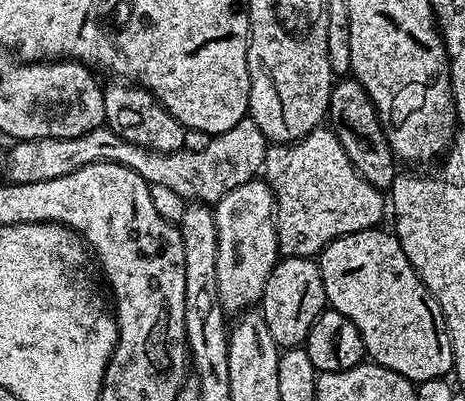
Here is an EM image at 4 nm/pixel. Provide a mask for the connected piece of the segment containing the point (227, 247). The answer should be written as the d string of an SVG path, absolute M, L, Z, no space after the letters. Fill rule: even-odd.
M255 179L244 183L240 187L236 187L232 191L228 191L228 195L224 195L216 202L213 210L214 218L216 219L216 291L220 295L223 312L227 315L238 315L243 311L249 310L251 307L257 306L261 302L264 283L268 283L268 275L272 275L274 264L280 259L278 252L278 232L276 231L276 223L274 222L274 191L266 184L265 180Z

